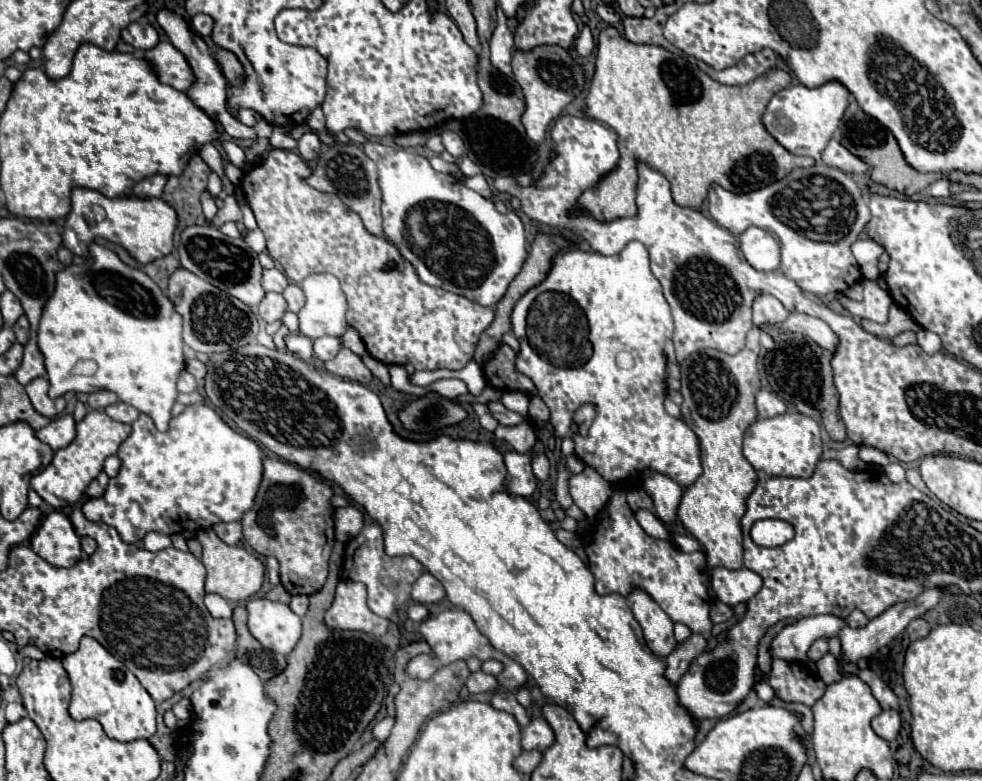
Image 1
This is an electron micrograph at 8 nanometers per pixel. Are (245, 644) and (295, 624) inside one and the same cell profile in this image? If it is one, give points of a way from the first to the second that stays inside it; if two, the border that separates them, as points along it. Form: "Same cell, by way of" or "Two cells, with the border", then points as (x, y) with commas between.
Two cells, with the border (245, 603), (248, 612), (247, 626), (249, 632), (252, 633), (252, 635), (264, 647)

